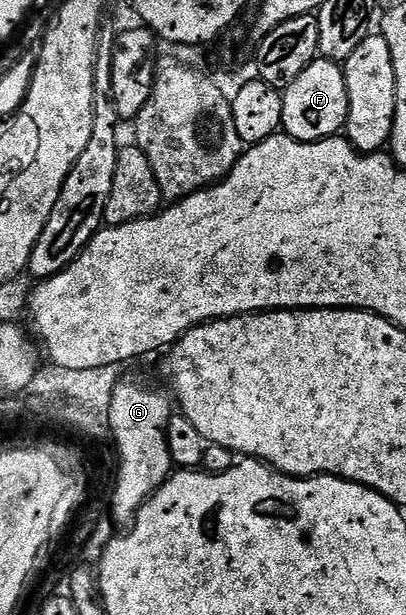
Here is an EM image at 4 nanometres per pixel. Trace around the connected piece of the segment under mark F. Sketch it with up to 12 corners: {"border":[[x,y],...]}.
{"border":[[312,60],[283,90],[284,135],[336,137],[349,113],[345,69]]}

